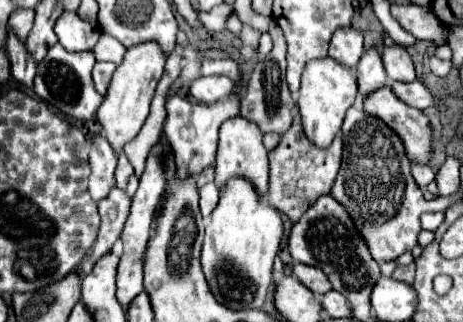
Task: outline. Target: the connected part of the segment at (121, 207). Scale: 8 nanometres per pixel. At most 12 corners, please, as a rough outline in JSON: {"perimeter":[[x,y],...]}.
{"perimeter":[[114,187],[98,201],[100,229],[93,265],[122,233],[128,195]]}

